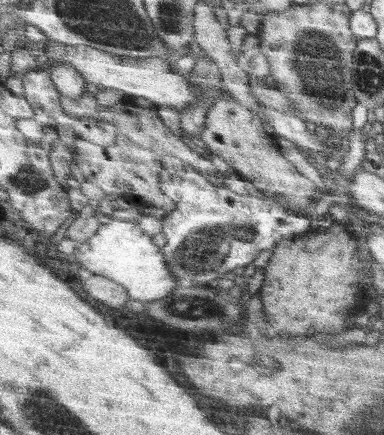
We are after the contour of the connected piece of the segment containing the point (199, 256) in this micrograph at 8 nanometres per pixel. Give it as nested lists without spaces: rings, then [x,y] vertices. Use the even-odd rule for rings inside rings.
[[[164,156],[164,171],[161,174],[163,191],[173,198],[177,207],[165,219],[163,233],[167,244],[163,248],[171,272],[179,278],[183,287],[199,287],[211,283],[213,279],[221,279],[225,273],[235,271],[238,267],[251,265],[263,251],[274,249],[279,242],[290,236],[297,236],[311,231],[313,220],[306,211],[292,208],[277,197],[263,193],[239,195],[226,185],[215,185],[212,181],[196,171],[190,163],[175,156]]]

